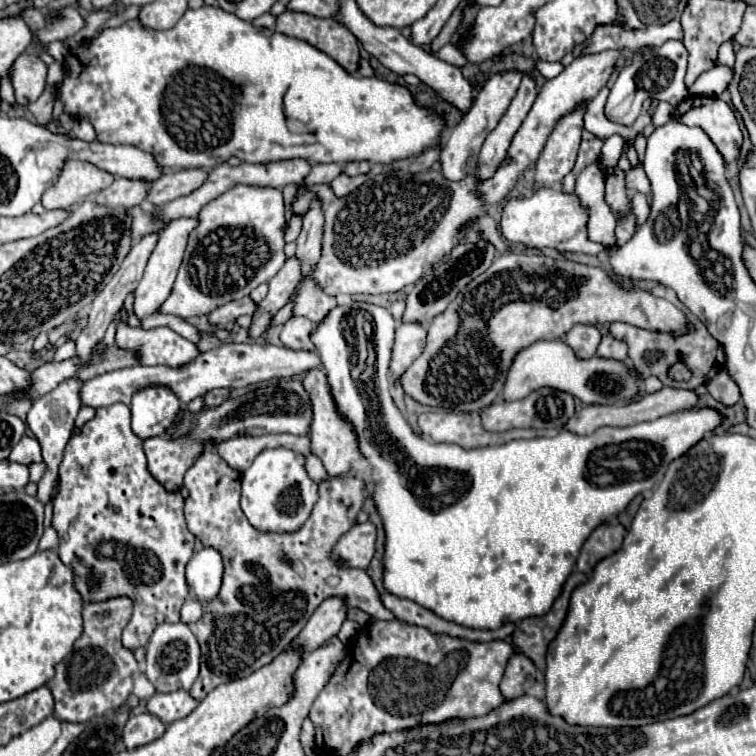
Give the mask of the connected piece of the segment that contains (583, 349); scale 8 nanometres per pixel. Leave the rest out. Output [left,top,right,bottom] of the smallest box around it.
[565,324,601,358]

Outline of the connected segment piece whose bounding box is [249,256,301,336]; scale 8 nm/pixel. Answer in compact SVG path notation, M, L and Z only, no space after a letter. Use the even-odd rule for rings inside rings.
M287 258L285 266L277 272L277 276L269 282L269 294L265 296L263 302L259 302L257 312L253 314L253 324L251 324L251 336L261 336L263 330L269 328L269 322L273 318L273 314L287 304L289 296L293 294L297 282L301 280L301 272L299 272L299 260Z

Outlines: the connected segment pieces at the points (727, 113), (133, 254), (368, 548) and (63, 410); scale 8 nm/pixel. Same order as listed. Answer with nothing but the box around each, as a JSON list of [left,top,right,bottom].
[[675,96,743,162],[75,232,159,360],[333,522,377,570],[27,380,81,504]]

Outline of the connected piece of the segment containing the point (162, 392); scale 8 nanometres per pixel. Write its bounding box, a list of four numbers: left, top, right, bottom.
[131,384,181,440]

